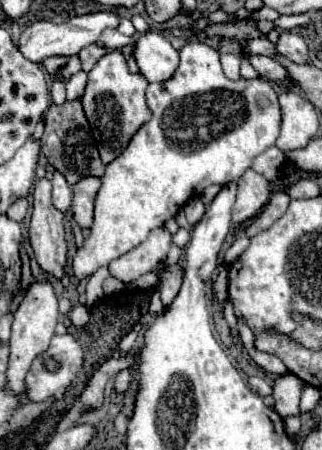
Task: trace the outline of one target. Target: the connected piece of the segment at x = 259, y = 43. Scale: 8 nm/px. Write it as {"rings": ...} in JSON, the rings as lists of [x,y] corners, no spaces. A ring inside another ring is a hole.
{"rings":[[[255,37],[247,41],[249,45],[245,47],[245,53],[259,53],[259,55],[277,55],[277,47],[267,39],[267,37]]]}

